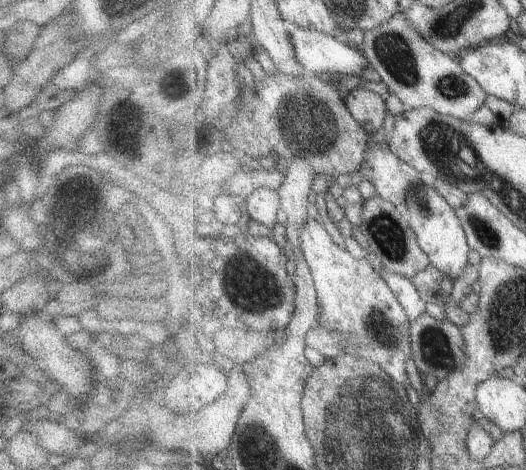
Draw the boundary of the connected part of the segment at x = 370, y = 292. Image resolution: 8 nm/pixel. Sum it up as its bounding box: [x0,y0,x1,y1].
[301,219,413,386]

